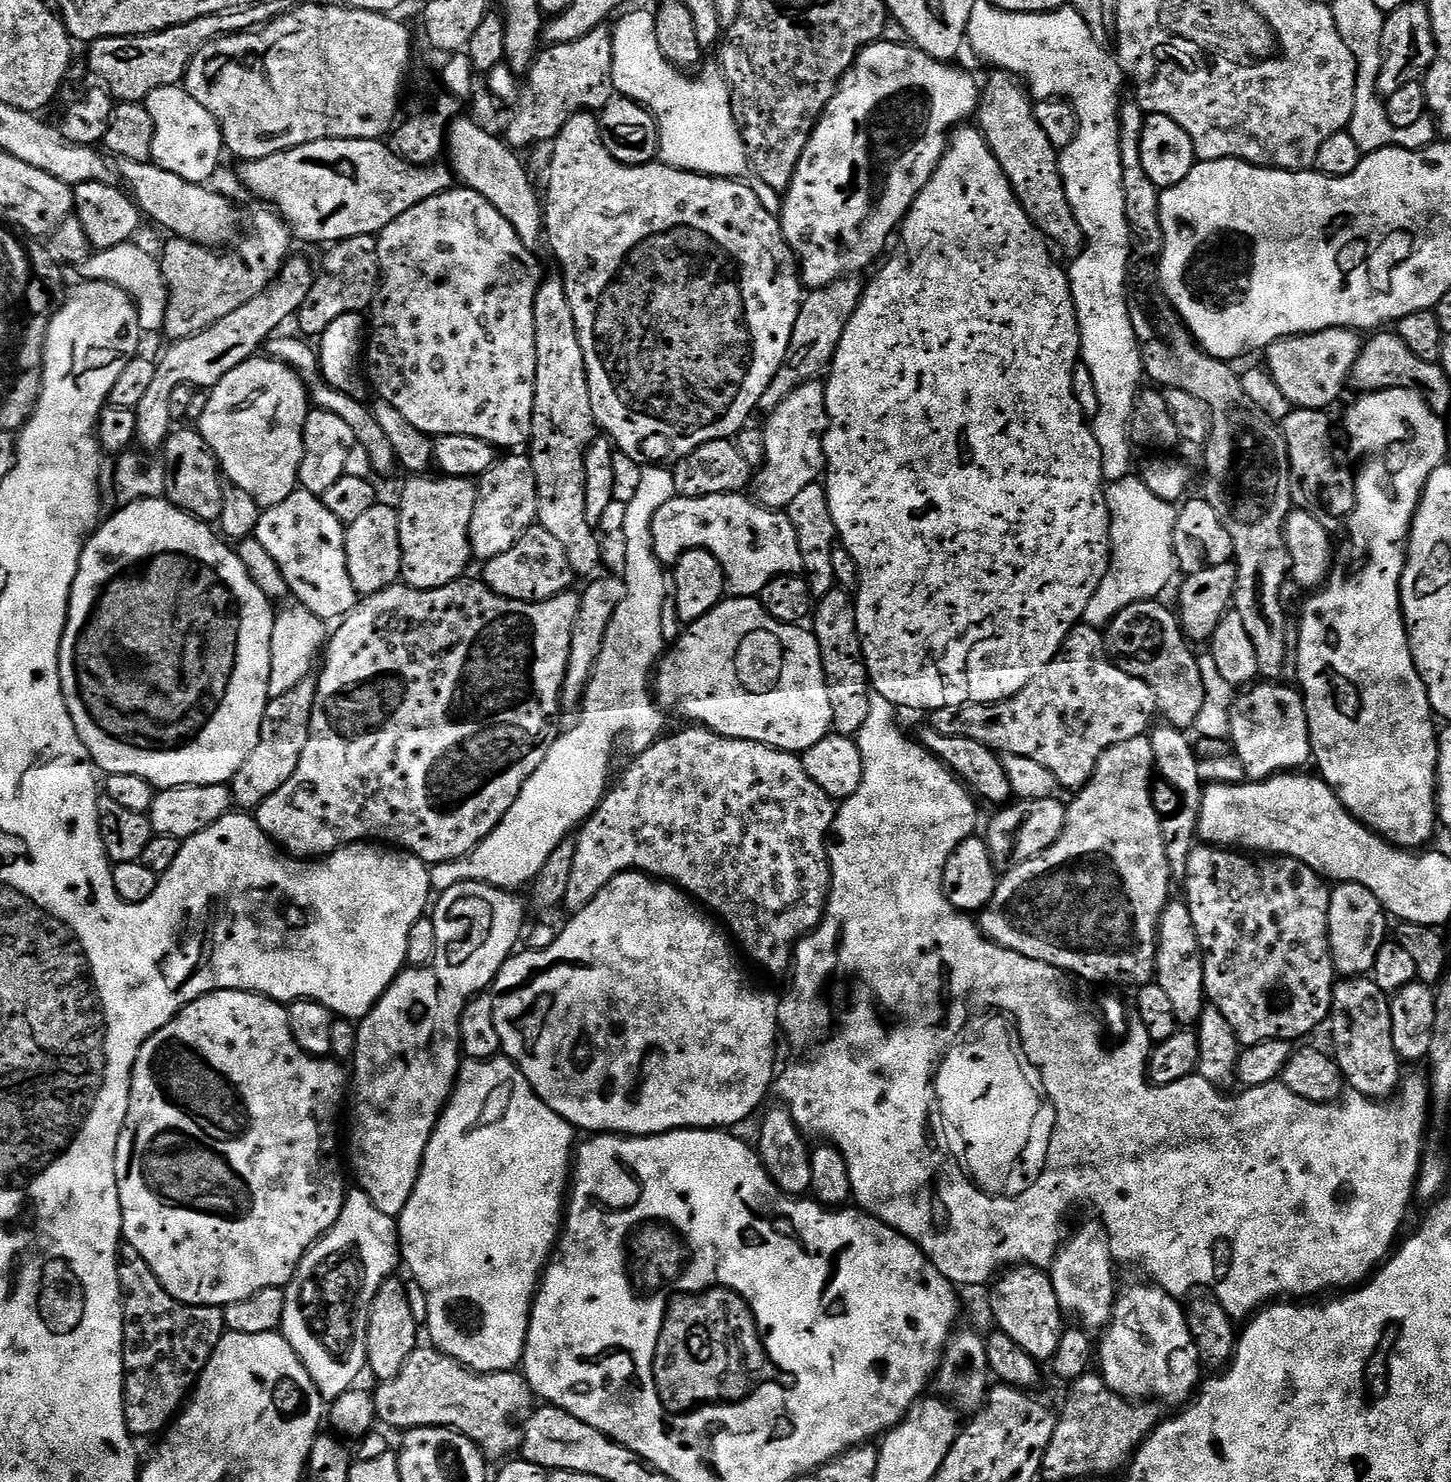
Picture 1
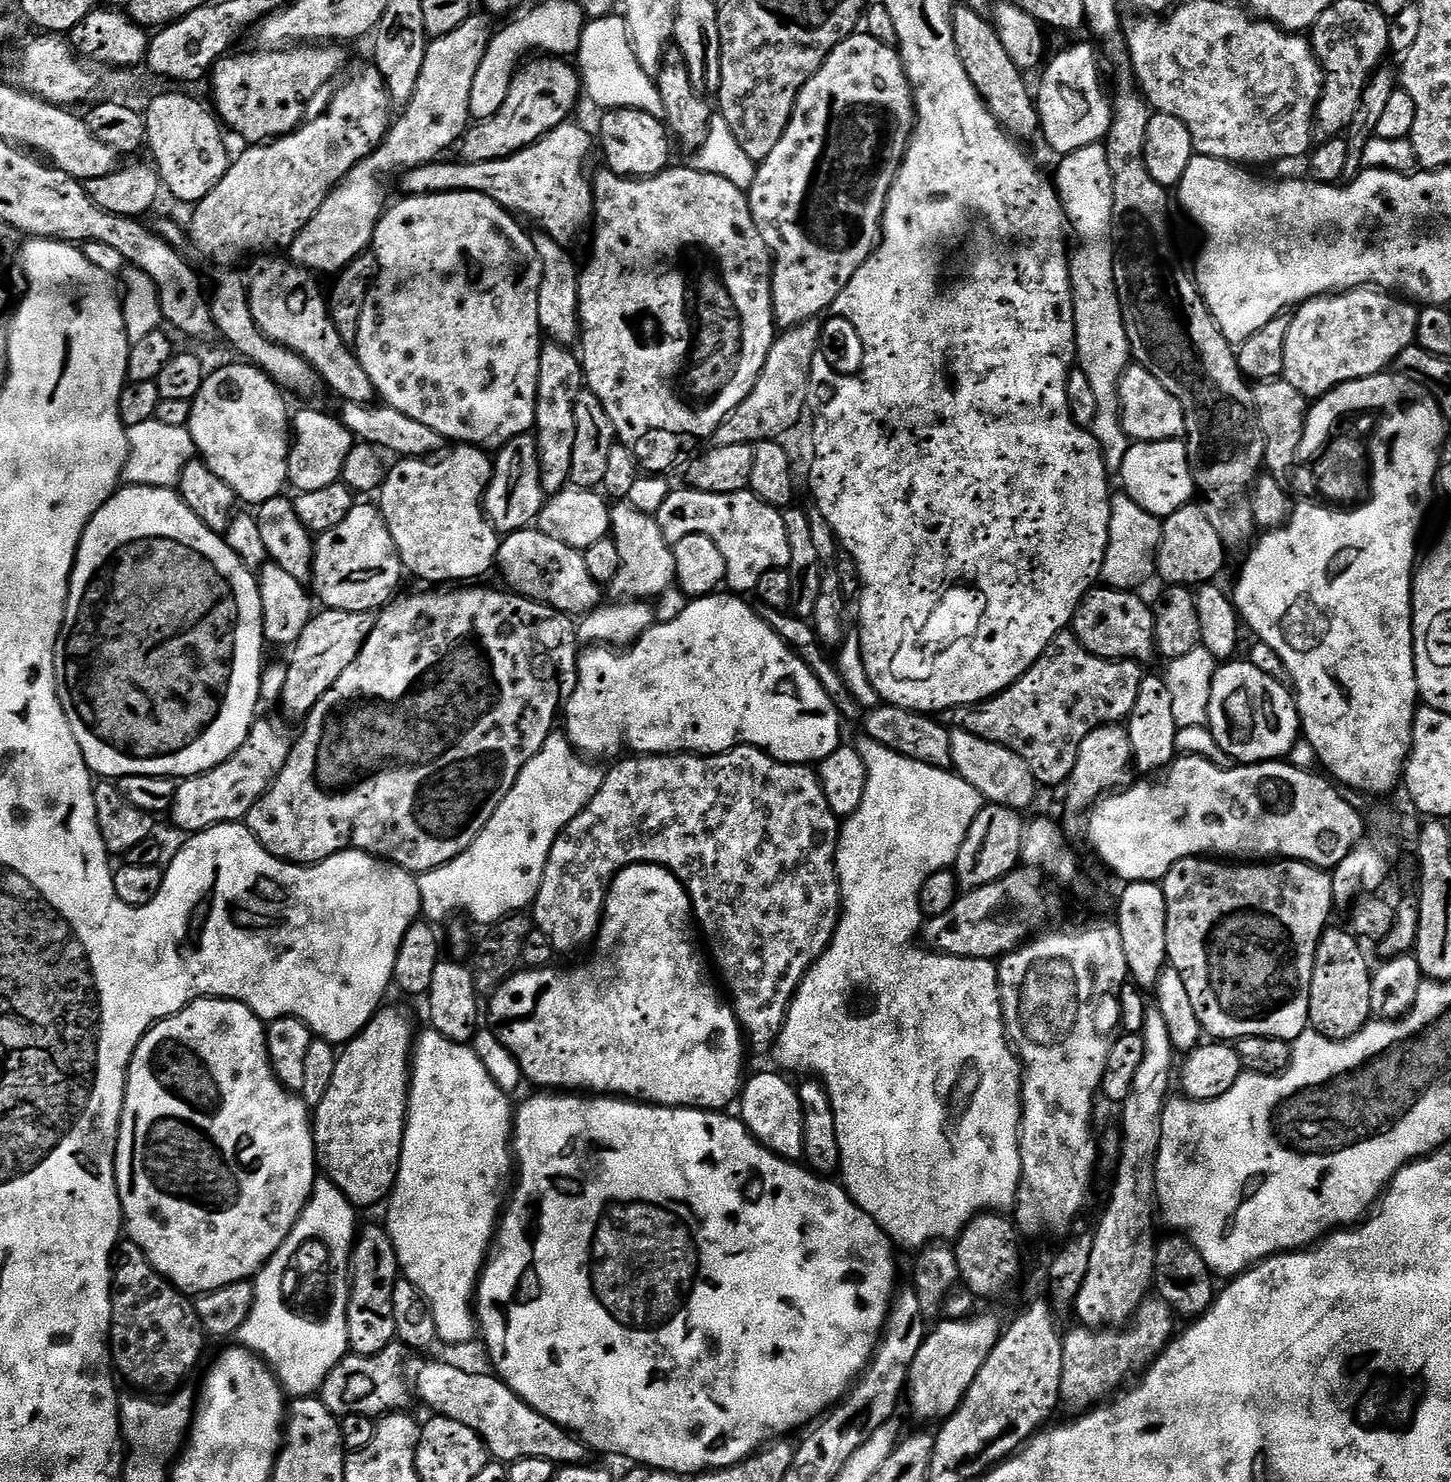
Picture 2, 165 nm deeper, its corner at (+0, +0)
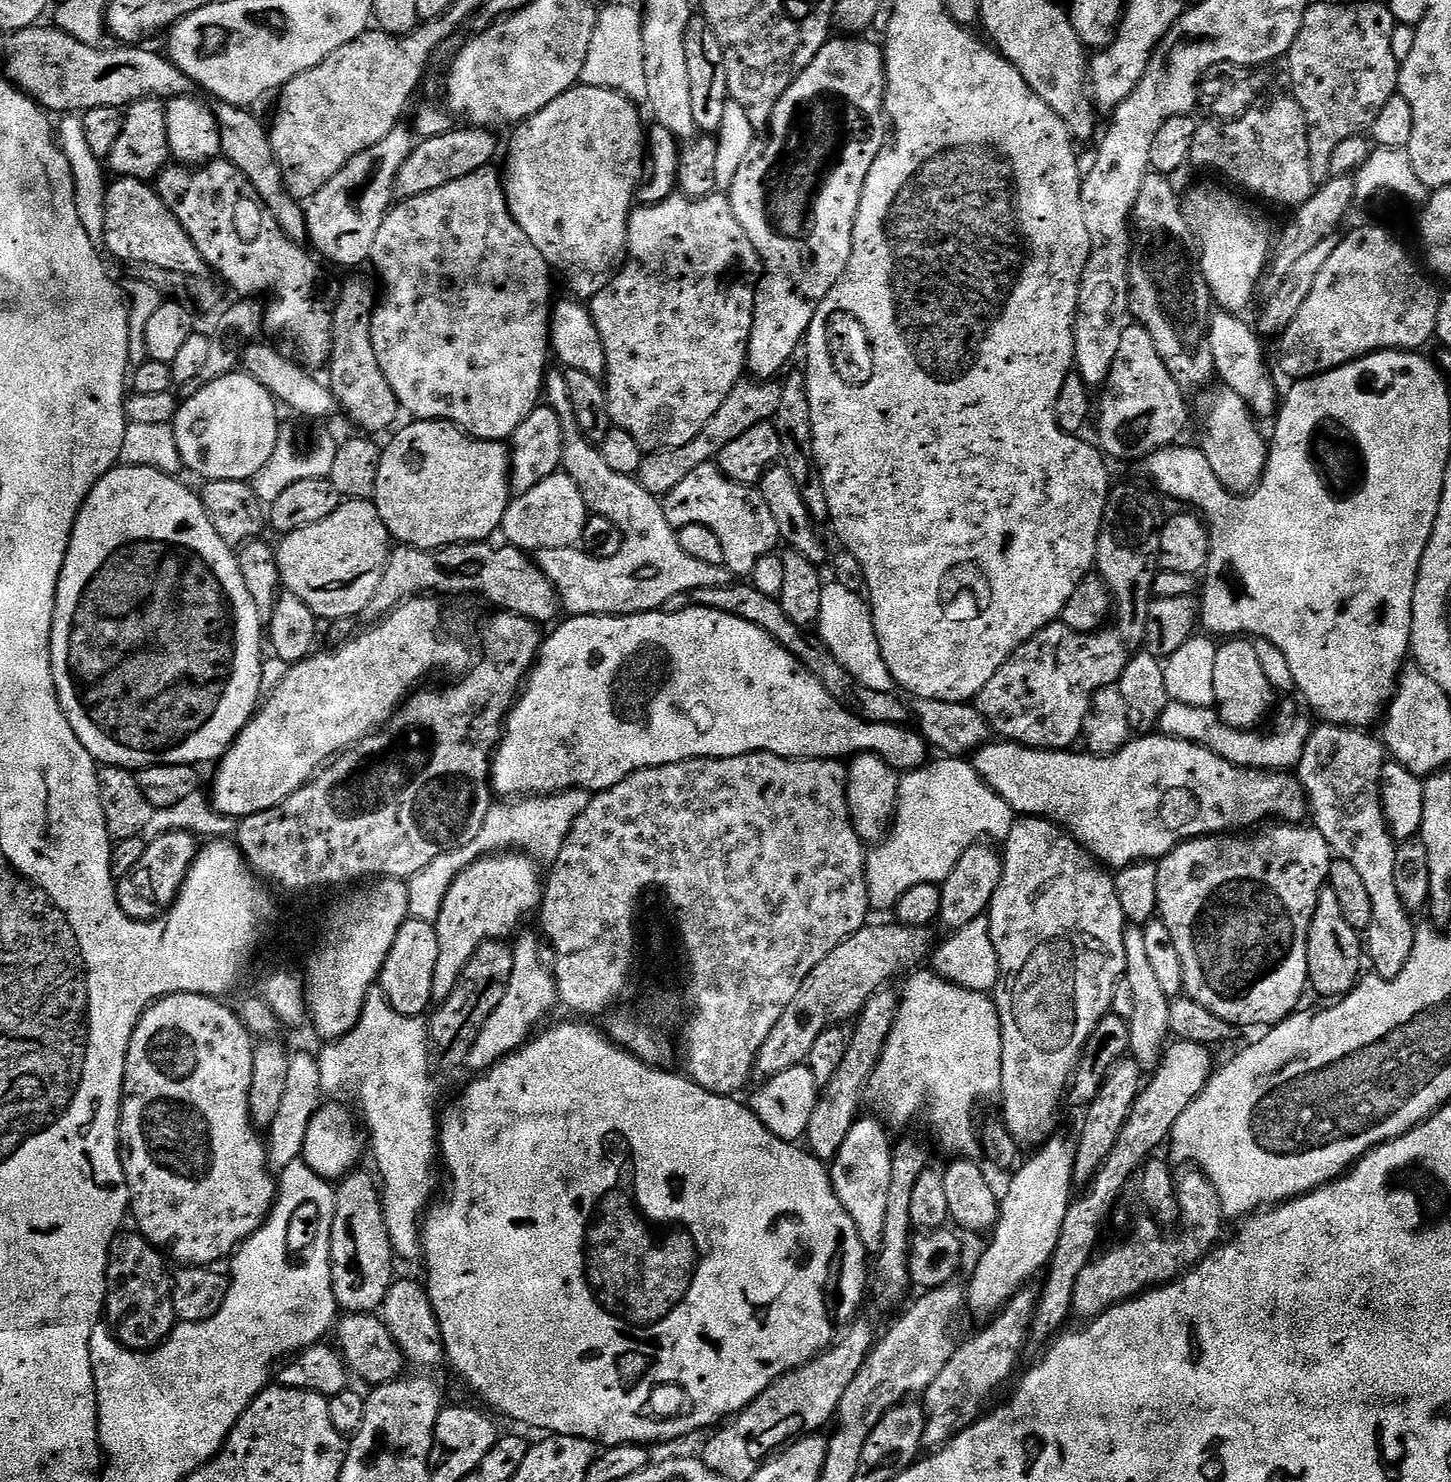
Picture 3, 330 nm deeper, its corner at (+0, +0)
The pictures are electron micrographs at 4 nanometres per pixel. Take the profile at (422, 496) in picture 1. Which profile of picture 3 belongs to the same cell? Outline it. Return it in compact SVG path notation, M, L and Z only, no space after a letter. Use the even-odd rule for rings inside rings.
M416 420L408 422L404 429L387 445L383 445L378 466L378 482L374 503L378 514L382 514L382 522L386 522L389 537L393 541L409 548L449 548L452 544L474 544L487 541L492 535L501 531L504 515L510 503L510 452L501 441L478 440L468 435L463 428L448 423L447 420Z

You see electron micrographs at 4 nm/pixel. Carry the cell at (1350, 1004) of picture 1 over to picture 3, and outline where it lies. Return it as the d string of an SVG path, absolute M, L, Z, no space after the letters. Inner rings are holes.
M1325 886L1318 894L1308 930L1308 982L1311 991L1320 996L1332 996L1328 998L1339 998L1352 991L1362 976L1360 956L1362 960L1361 933L1342 918L1338 897L1332 888Z

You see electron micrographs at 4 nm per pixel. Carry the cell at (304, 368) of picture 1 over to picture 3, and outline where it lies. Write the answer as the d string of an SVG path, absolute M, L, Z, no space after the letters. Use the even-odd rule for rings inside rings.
M116 178L108 185L104 207L103 247L116 260L125 260L129 266L145 264L158 266L158 270L174 270L197 278L209 271L208 263L198 254L196 247L151 183L142 180Z

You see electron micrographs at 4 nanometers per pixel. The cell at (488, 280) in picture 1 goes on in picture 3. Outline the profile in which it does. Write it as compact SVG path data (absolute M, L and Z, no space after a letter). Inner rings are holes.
M492 166L479 168L474 174L466 174L466 178L458 178L458 182L438 186L438 190L401 199L389 211L378 230L378 238L374 238L370 257L371 263L376 263L376 268L380 271L379 283L382 285L382 295L372 313L372 341L378 366L386 376L390 390L394 390L401 409L407 415L408 412L412 415L409 417L416 420L447 420L457 428L463 428L475 439L504 442L514 434L514 430L518 430L518 426L522 426L522 422L526 422L526 418L542 400L544 378L549 367L548 360L550 361L550 305L553 303L554 273L546 258L538 254L538 246L534 246L534 242L530 242L530 238L522 234L518 222L514 222L504 197L501 173L494 169Z

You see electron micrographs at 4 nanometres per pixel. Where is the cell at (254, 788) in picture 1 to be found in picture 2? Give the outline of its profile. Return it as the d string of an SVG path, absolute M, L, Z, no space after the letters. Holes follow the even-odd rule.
M333 608L317 611L306 626L306 630L302 630L298 642L291 649L292 657L288 660L284 689L280 692L281 698L284 699L285 714L300 716L299 718L307 717L308 713L312 711L312 707L322 698L322 694L326 694L326 690L330 690L330 686L334 686L334 682L338 682L338 678L342 678L342 670L346 670L346 666L350 666L350 662L354 662L354 658L358 658L366 638L370 638L375 625L376 616L370 612L343 612Z

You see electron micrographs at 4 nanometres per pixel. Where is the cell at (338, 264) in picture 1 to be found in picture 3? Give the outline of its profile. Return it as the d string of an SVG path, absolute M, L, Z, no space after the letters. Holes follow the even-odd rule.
M352 274L348 281L340 288L340 301L336 308L331 309L332 318L332 358L326 365L326 383L332 389L332 397L336 399L336 407L356 428L361 428L361 433L376 434L372 432L384 432L399 416L402 409L394 390L390 390L390 384L386 382L386 376L378 366L378 358L374 354L374 342L372 341L372 313L378 303L378 288L371 284L364 276Z

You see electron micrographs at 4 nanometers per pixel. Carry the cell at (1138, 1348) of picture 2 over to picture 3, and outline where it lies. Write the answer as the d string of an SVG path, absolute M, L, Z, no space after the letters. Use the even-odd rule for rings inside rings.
M1184 1171L1188 1172L1179 1173L1175 1177L1178 1206L1181 1207L1178 1227L1167 1232L1155 1221L1143 1218L1133 1226L1132 1233L1121 1244L1114 1245L1109 1252L1101 1251L1078 1276L1072 1299L1072 1311L1077 1317L1101 1316L1107 1308L1123 1304L1125 1300L1131 1300L1145 1290L1179 1280L1221 1243L1220 1231L1224 1228L1226 1217L1218 1190L1205 1178L1203 1172Z

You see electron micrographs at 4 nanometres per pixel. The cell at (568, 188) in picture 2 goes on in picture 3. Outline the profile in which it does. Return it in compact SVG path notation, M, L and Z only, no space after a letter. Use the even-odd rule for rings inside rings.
M581 83L575 88L566 90L566 94L554 98L554 102L550 102L550 106L538 110L538 114L534 114L511 129L512 141L508 144L508 161L505 162L504 168L502 167L502 183L508 209L514 222L518 222L522 234L526 234L526 238L530 238L530 242L534 242L534 246L538 246L538 254L542 254L542 258L546 258L553 273L560 275L561 272L564 275L569 290L573 292L571 295L580 302L591 301L592 297L597 296L608 285L609 279L617 267L617 265L615 266L616 259L625 255L628 246L628 218L632 215L636 188L640 184L640 177L644 175L646 163L646 124L640 121L640 112L636 108L639 108L637 101L627 100L620 92Z

